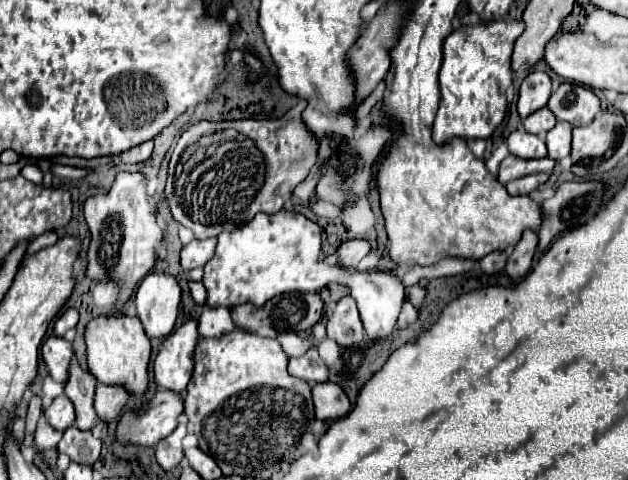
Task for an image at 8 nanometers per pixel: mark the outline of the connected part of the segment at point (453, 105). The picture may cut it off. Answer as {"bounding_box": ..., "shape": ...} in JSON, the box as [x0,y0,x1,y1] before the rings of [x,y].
{"bounding_box":[433,19,523,145],"shape":[[[517,19],[491,21],[461,27],[443,43],[443,63],[439,71],[441,103],[433,123],[433,141],[445,145],[453,137],[489,139],[503,123],[507,111],[505,91],[513,83],[511,53],[515,39],[523,33],[523,23]]]}

